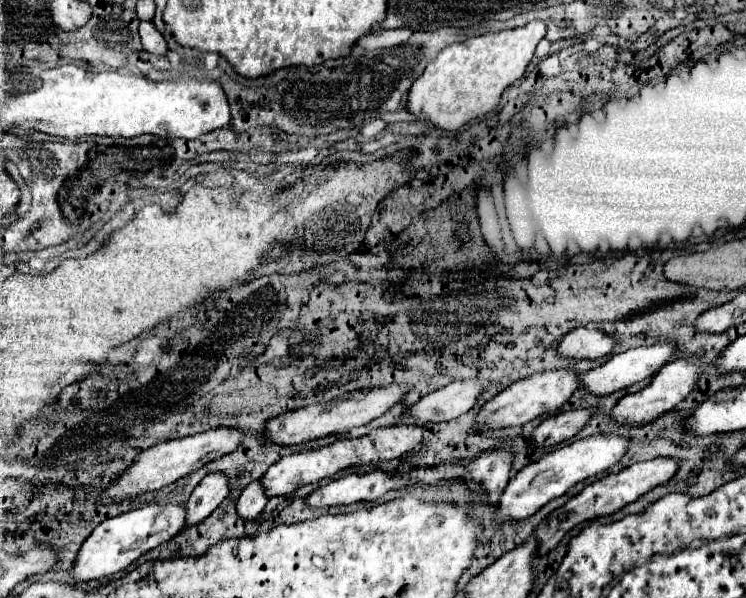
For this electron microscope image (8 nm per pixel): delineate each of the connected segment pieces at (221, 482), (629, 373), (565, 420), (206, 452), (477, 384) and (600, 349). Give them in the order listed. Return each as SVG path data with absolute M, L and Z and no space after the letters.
M221 471L209 473L195 487L195 491L191 493L189 501L185 503L187 505L187 513L189 513L187 525L199 523L205 517L209 517L221 505L221 501L227 497L227 493L229 493L229 479L227 479L227 475L221 473Z
M661 341L661 343L653 343L653 345L643 345L643 347L635 347L629 351L623 351L619 355L613 355L605 365L595 367L587 373L583 373L583 387L589 389L595 395L609 395L613 391L631 387L633 383L655 375L673 355L677 353L677 345L673 341Z
M587 407L577 411L563 411L555 417L549 417L533 431L533 441L539 447L547 447L547 445L555 445L565 439L571 439L581 431L585 423L589 423L593 415L595 415L595 409Z
M213 427L207 429L203 433L197 435L189 435L189 437L181 437L181 439L171 439L165 443L159 443L151 449L145 449L139 453L139 457L135 459L135 463L115 481L109 485L109 489L101 495L101 501L121 501L125 497L137 497L145 491L153 491L153 489L161 489L185 475L189 475L191 471L203 467L209 461L215 461L231 451L235 451L243 439L247 437L245 429L239 427Z
M465 379L465 381L453 381L445 385L443 389L437 389L423 397L419 403L415 403L409 411L407 417L403 417L405 423L415 423L415 425L425 425L427 421L431 423L441 423L441 421L451 421L463 413L467 413L477 397L483 393L483 383L475 379Z
M577 327L559 343L559 353L567 359L599 359L611 353L615 337L597 327Z

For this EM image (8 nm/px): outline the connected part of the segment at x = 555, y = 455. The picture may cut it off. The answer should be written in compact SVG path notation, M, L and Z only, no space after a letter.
M599 433L599 435L591 435L587 439L575 441L571 445L559 447L559 449L547 453L545 457L541 457L539 461L529 463L515 477L509 479L509 485L505 487L505 491L499 499L501 509L497 513L497 519L509 521L509 519L531 517L537 509L541 509L545 503L561 497L575 483L585 481L587 477L593 477L593 475L603 473L603 471L611 469L613 465L617 465L621 461L621 457L629 451L629 445L631 445L631 439L625 439L617 433Z

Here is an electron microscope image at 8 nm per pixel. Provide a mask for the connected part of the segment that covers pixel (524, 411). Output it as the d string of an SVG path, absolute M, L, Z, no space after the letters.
M559 369L559 371L533 373L525 379L515 381L505 391L501 391L491 401L487 401L487 405L479 413L477 429L481 429L483 425L493 427L493 429L503 429L503 427L511 427L511 425L525 425L543 413L551 413L551 411L561 409L569 401L569 397L577 391L577 387L581 385L579 377L581 377L581 373L577 373L573 369Z

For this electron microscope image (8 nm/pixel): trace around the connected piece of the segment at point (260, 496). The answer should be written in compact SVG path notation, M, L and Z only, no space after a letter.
M255 479L251 485L247 485L237 501L239 505L239 513L243 513L243 517L247 519L255 519L263 507L267 505L269 497L265 493L265 487L263 487L263 481L261 479Z

